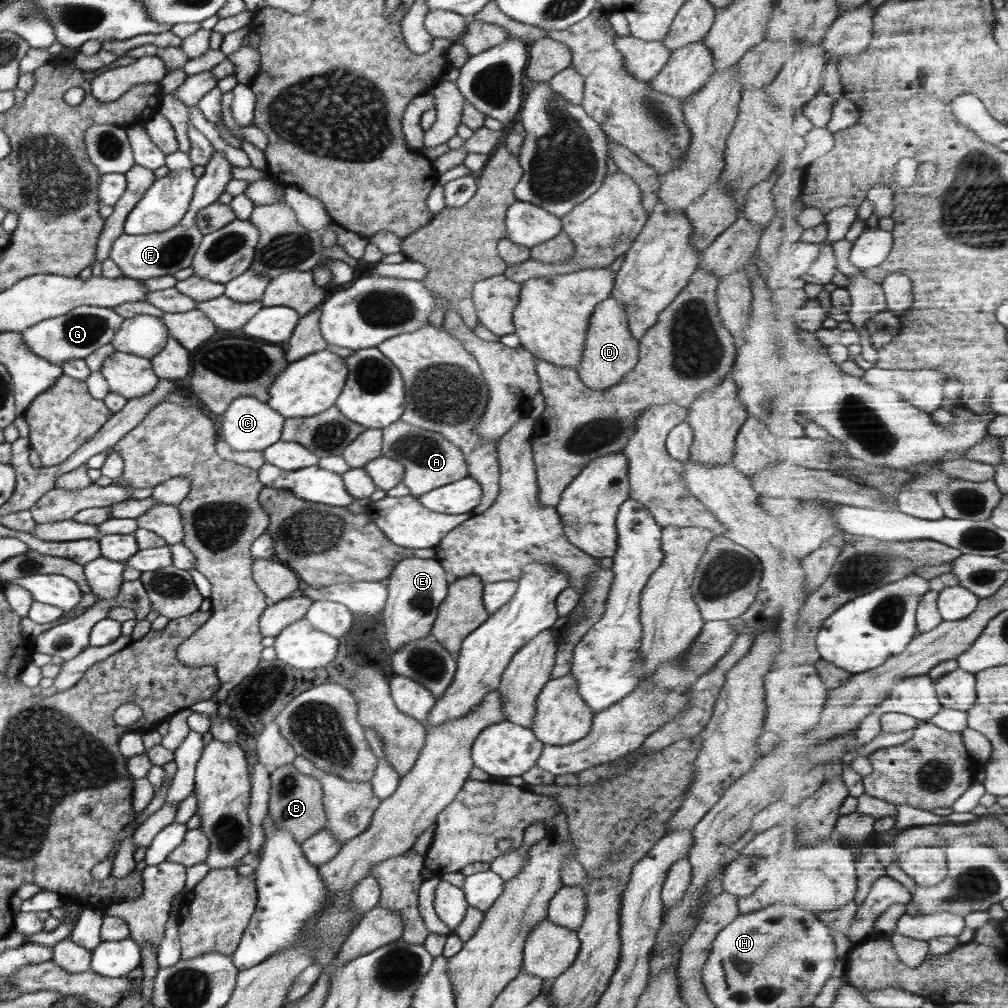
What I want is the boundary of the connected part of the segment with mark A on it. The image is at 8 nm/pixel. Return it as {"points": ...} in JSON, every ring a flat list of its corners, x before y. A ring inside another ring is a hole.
{"points":[[400,419,383,429,381,454,404,466,403,482,410,490,410,495,416,498,434,490,434,488,469,476,468,464,462,451,445,436,415,427]]}

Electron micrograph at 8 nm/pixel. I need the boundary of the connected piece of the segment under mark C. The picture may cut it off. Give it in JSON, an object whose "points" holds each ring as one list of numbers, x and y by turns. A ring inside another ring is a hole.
{"points":[[239,396,228,405,222,414,224,420,218,431,219,438,225,440,234,450,240,452,263,451,281,439,285,418,279,415,268,403,254,397]]}

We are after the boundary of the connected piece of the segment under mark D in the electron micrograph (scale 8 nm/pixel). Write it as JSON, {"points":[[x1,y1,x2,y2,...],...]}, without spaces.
{"points":[[612,298,599,302,590,317,582,360,577,368,581,381,588,388,606,390,618,384,636,366,638,359,639,341,629,332,623,304]]}

